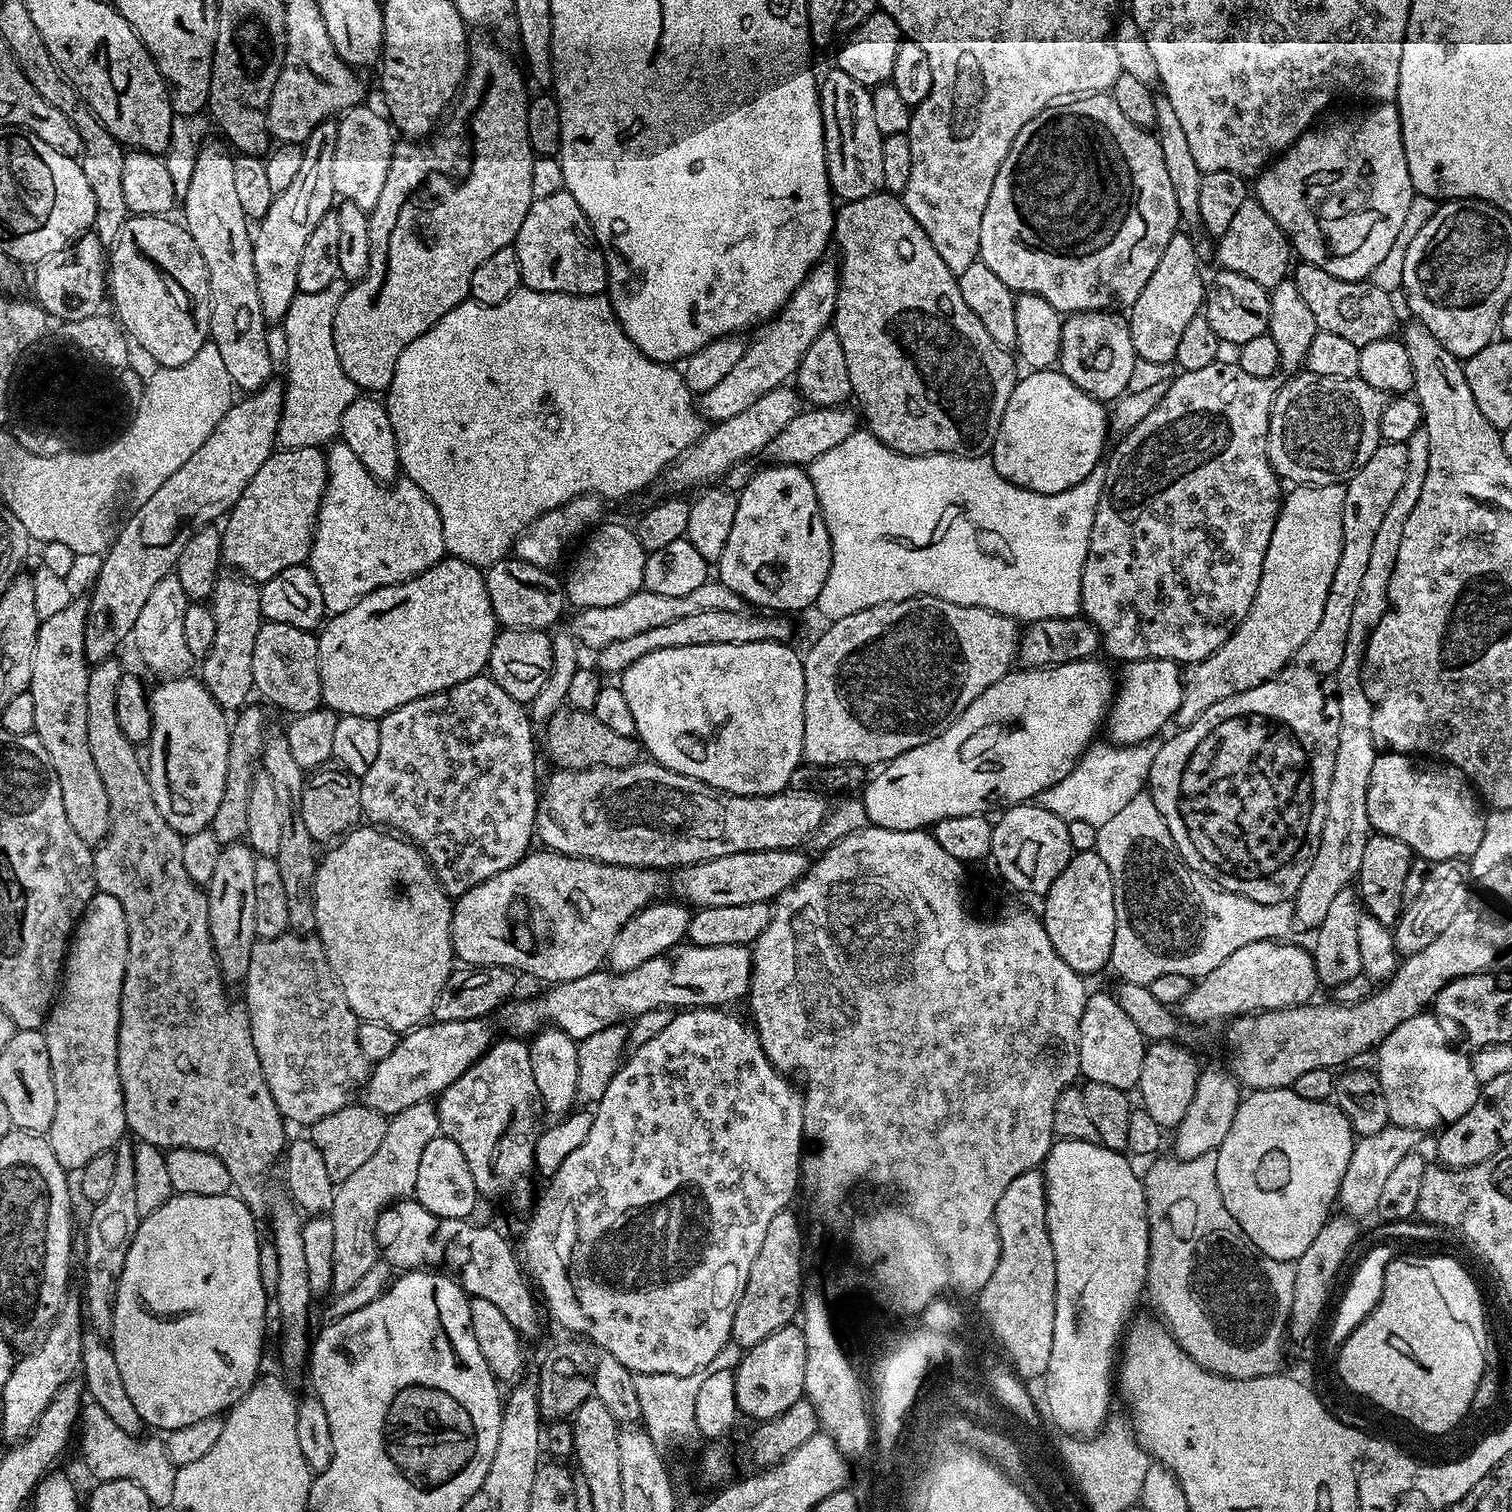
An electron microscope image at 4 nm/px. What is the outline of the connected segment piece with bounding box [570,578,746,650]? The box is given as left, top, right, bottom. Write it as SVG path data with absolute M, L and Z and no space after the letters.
M709 578L698 590L690 590L690 594L681 596L667 596L666 594L654 594L643 590L634 593L625 601L617 605L594 606L593 609L582 608L575 613L570 631L576 639L577 645L585 649L599 650L610 646L610 642L618 642L621 638L630 638L633 634L642 634L642 630L655 630L657 626L663 626L675 622L677 618L683 618L689 614L698 614L698 610L728 610L730 612L744 612L746 602L730 586L720 583L719 579Z

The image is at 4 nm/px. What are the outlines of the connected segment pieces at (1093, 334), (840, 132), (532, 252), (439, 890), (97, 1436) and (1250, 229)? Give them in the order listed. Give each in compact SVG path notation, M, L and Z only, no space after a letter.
M1112 310L1103 312L1074 312L1064 320L1062 326L1062 342L1060 343L1059 371L1074 382L1086 394L1101 402L1115 402L1129 391L1128 383L1132 380L1132 371L1138 365L1138 357L1134 350L1134 342L1130 338L1128 321L1123 315Z
M835 66L819 81L820 109L824 119L824 153L833 197L847 202L866 198L884 188L882 142L884 136L874 119L872 93L850 74Z
M567 190L532 201L526 219L522 222L522 230L518 230L516 235L514 247L518 262L522 266L523 287L539 292L561 292L571 296L598 296L607 289L608 267L604 261L604 252L596 241L582 206L574 202L574 194Z
M357 826L347 836L341 836L329 848L332 849L325 856L323 853L314 880L315 935L320 937L322 946L326 950L326 958L336 975L336 980L346 994L346 1002L350 1002L354 1014L361 1021L382 1022L382 1026L390 1026L395 1032L401 1034L419 1028L421 1024L431 1017L434 1002L438 998L438 994L442 994L442 986L446 986L446 978L450 978L454 967L454 953L452 950L453 901L445 892L444 887L438 882L436 873L432 871L432 865L424 857L423 852L411 840L399 834L393 834L383 827Z
M91 1402L81 1407L78 1421L78 1444L82 1448L82 1456L94 1480L120 1481L130 1480L146 1490L153 1507L169 1509L173 1502L174 1483L176 1481L177 1465L170 1462L163 1441L158 1438L135 1437L126 1434L106 1415L106 1410Z
M1250 198L1242 202L1242 206L1238 206L1226 234L1219 236L1215 244L1216 256L1220 259L1219 267L1225 272L1246 274L1246 278L1269 290L1289 279L1294 249L1288 243L1288 235L1280 229L1278 222L1274 222L1274 218L1270 218L1270 214L1266 214L1266 210L1255 198Z

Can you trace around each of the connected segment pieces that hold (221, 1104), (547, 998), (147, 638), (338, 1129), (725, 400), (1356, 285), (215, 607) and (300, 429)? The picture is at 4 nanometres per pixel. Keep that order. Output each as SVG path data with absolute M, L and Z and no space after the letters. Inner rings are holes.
M119 659L103 660L100 664L91 665L88 669L88 681L86 682L86 739L90 742L90 755L94 758L94 766L102 778L102 786L106 786L106 798L110 798L110 818L108 819L108 833L94 852L94 878L99 891L106 894L114 894L114 898L122 904L122 914L126 914L126 926L128 927L128 957L126 958L126 970L122 982L122 998L120 999L120 1029L118 1030L118 1078L124 1095L124 1119L123 1123L137 1137L137 1141L152 1144L161 1150L174 1148L189 1148L190 1150L202 1150L217 1156L230 1170L230 1178L235 1195L244 1201L244 1205L252 1211L257 1218L267 1217L270 1212L270 1199L268 1200L268 1179L272 1171L277 1171L278 1161L286 1151L286 1139L284 1140L284 1127L286 1121L281 1116L274 1098L270 1094L270 1086L266 1086L266 1078L262 1074L262 1062L258 1062L258 1054L254 1050L254 1038L248 1021L248 1010L243 1003L231 1000L224 993L226 981L220 973L220 967L214 954L214 946L210 938L210 914L208 913L208 894L201 885L186 874L186 865L182 863L182 846L184 837L175 832L162 818L162 810L158 810L158 802L154 802L154 794L150 790L148 773L138 766L137 745L122 734L118 726L118 714L115 713L114 705L118 702L118 682L122 682L125 669L120 668Z
M681 942L670 950L650 958L650 962L642 962L629 972L597 970L582 978L574 978L565 984L553 984L541 996L532 996L529 1000L513 999L499 1009L500 1024L507 1035L512 1038L531 1038L545 1026L561 1028L571 1040L579 1042L590 1034L605 1030L608 1026L631 1022L637 1016L646 1014L646 1010L655 1008L671 1008L687 1010L690 1008L716 1008L732 1006L735 1000L743 1001L752 985L752 949L739 944L738 946L698 946Z
M173 574L162 578L150 598L146 598L146 606L138 613L138 622L134 622L131 643L136 643L140 651L140 660L153 672L156 678L179 678L193 671L194 661L190 649L186 647L185 627L183 619L189 606L186 590L182 590L182 582ZM192 668L192 669L191 669Z
M353 1102L310 1125L310 1139L314 1146L318 1146L326 1170L335 1184L346 1182L350 1174L356 1173L373 1154L378 1154L378 1146L382 1142L382 1137L386 1135L388 1121L389 1117L374 1110L369 1104Z
M831 258L819 260L793 290L784 307L755 333L756 341L745 347L742 358L735 363L730 374L698 396L698 411L705 421L734 418L734 414L742 414L746 406L758 402L762 394L781 387L795 377L796 368L802 362L802 354L806 354L814 338L818 338L818 334L822 334L822 330L833 323L839 285L839 263Z
M1300 262L1294 268L1294 283L1298 286L1298 294L1302 294L1306 306L1314 313L1314 322L1321 332L1338 334L1362 345L1378 342L1378 338L1386 338L1397 331L1393 293L1374 286L1368 280L1334 278L1334 274L1326 274L1326 270L1318 266Z
M221 574L216 579L216 585L210 597L210 607L214 614L215 637L210 654L206 654L199 665L199 679L208 684L208 692L214 698L219 708L232 714L249 703L248 695L253 695L252 667L254 666L254 642L258 639L258 630L262 623L260 615L260 589L253 581L239 574Z
M338 278L326 286L326 290L318 290L318 294L297 292L290 302L282 321L284 327L284 344L288 347L288 376L284 385L284 414L282 428L288 432L287 447L316 447L328 446L339 437L342 426L342 414L346 414L346 406L354 402L358 389L350 378L346 378L346 370L338 362L338 350L334 350L334 314L338 310L338 302L347 294L349 285Z

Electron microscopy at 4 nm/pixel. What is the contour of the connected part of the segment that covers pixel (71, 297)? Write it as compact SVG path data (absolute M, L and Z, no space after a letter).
M91 230L68 247L39 260L33 272L34 299L53 321L90 318L106 304L106 248Z

